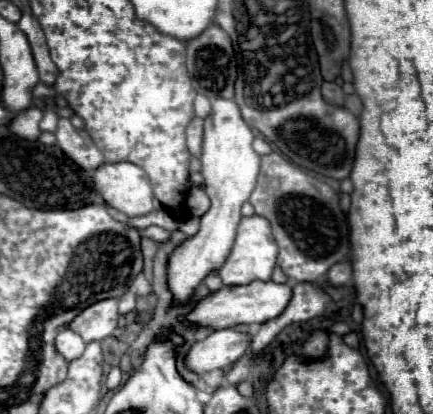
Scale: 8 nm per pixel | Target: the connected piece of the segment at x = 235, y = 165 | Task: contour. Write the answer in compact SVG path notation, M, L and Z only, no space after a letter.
M217 98L213 102L211 114L205 118L205 134L203 134L203 152L201 152L201 174L203 174L203 190L211 200L211 208L199 218L199 232L185 238L171 254L167 262L167 286L173 294L173 306L187 306L195 296L195 290L205 282L205 278L227 262L233 242L235 230L241 222L241 206L249 200L251 190L255 188L255 180L259 174L259 154L253 150L253 132L243 122L239 106L233 100Z

